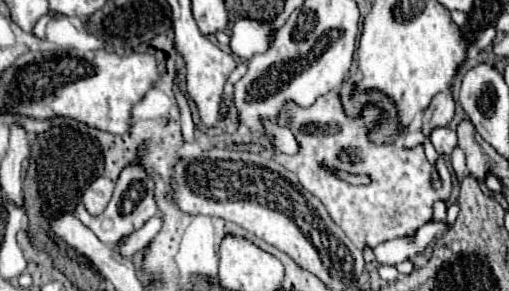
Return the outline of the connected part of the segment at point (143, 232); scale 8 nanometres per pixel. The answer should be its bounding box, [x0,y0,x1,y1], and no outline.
[120,214,162,256]

